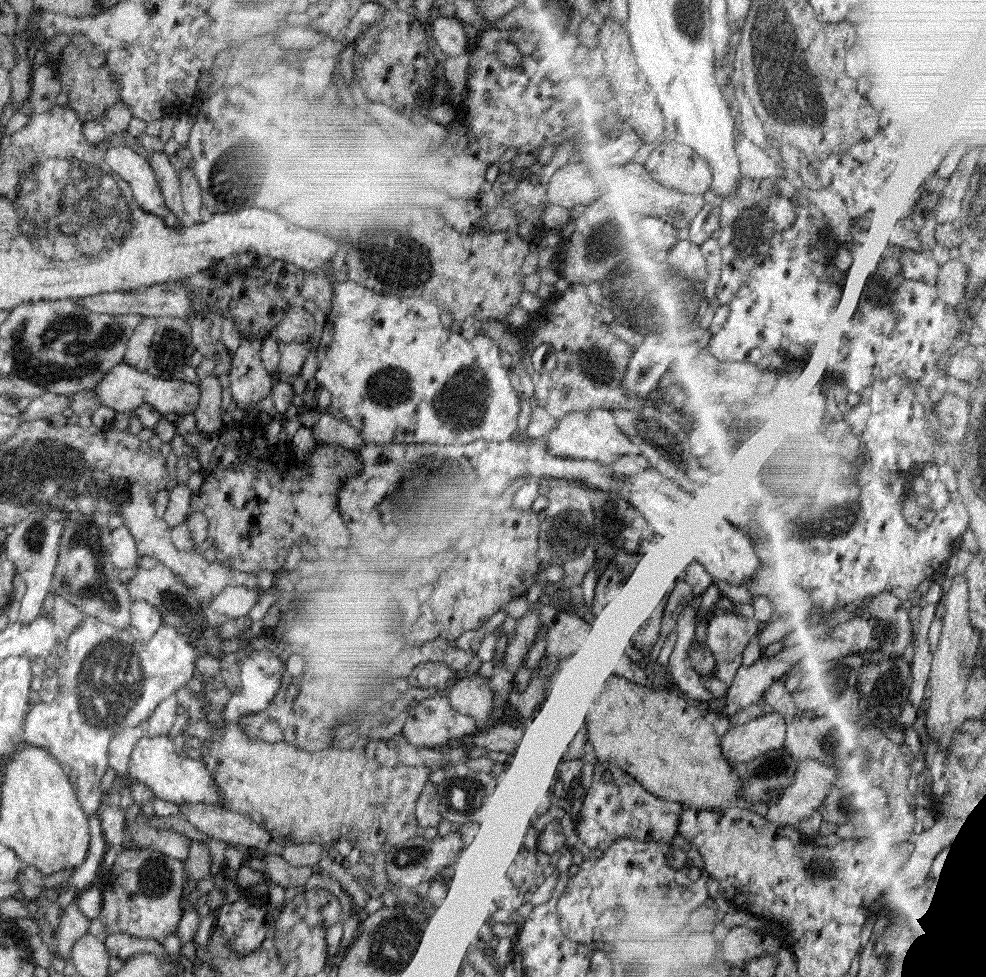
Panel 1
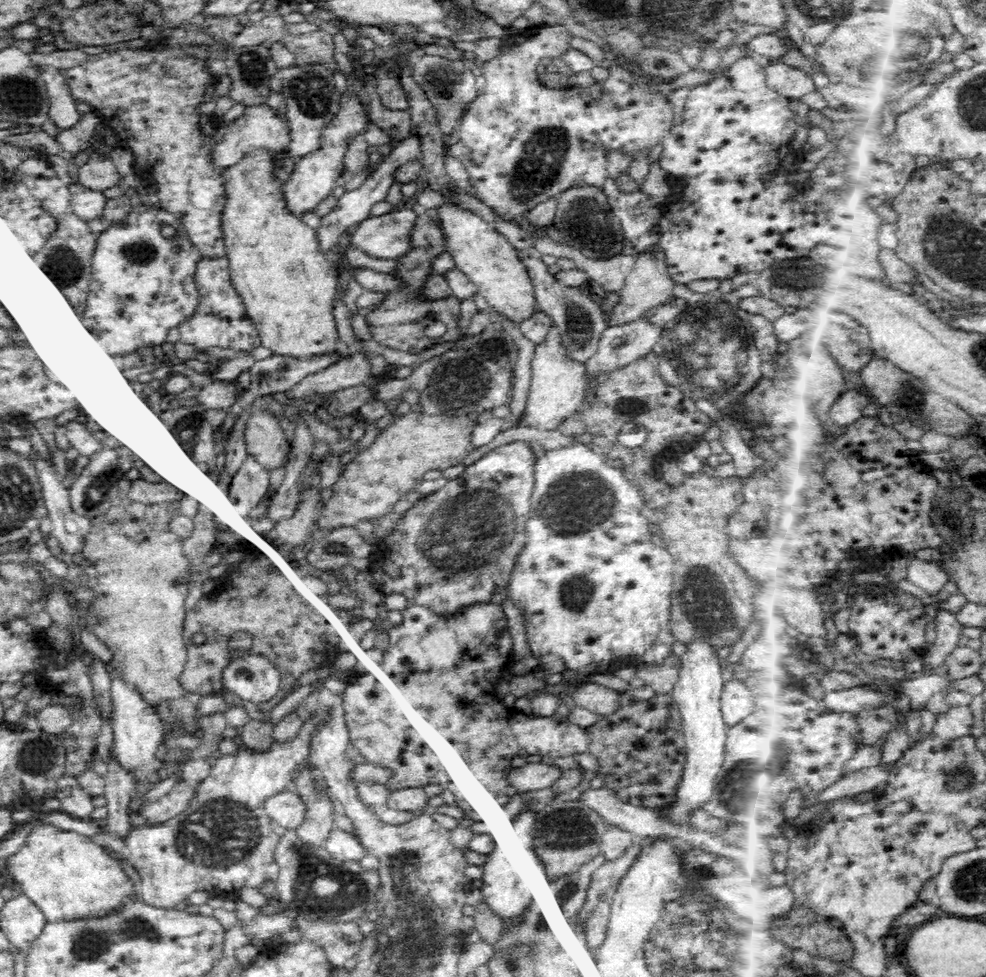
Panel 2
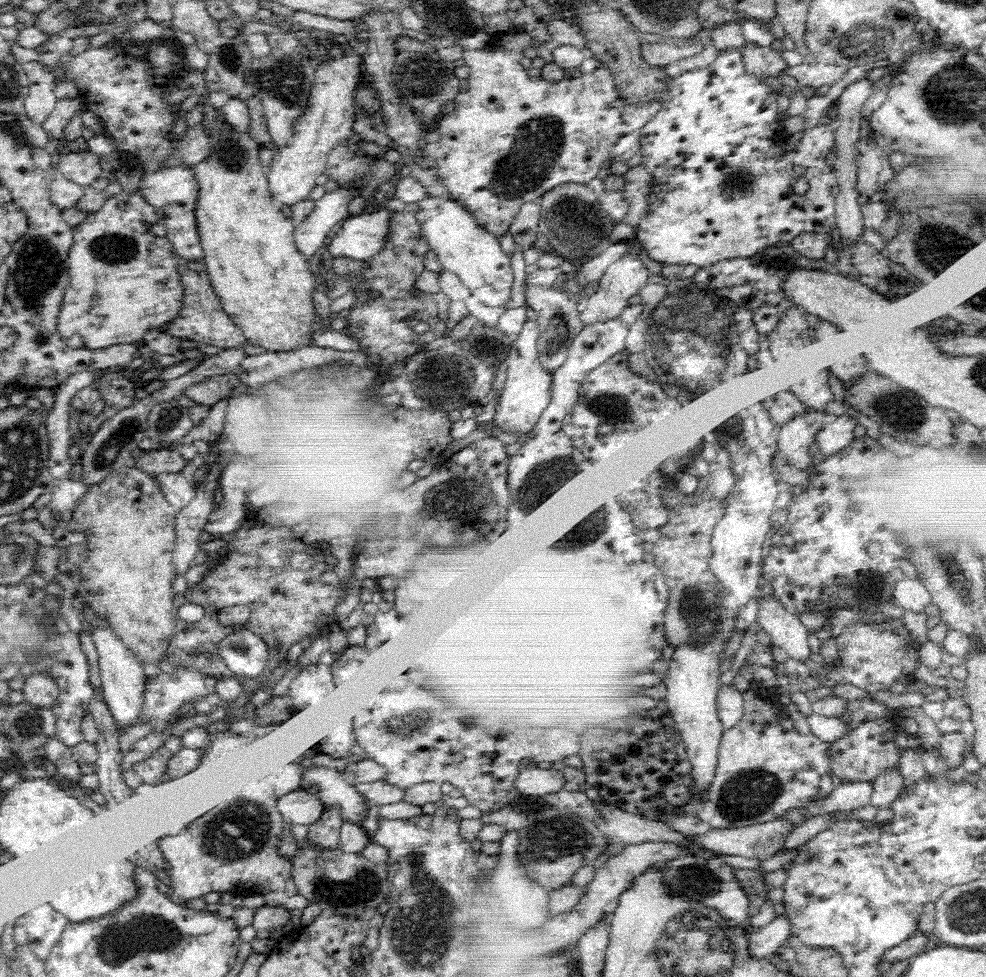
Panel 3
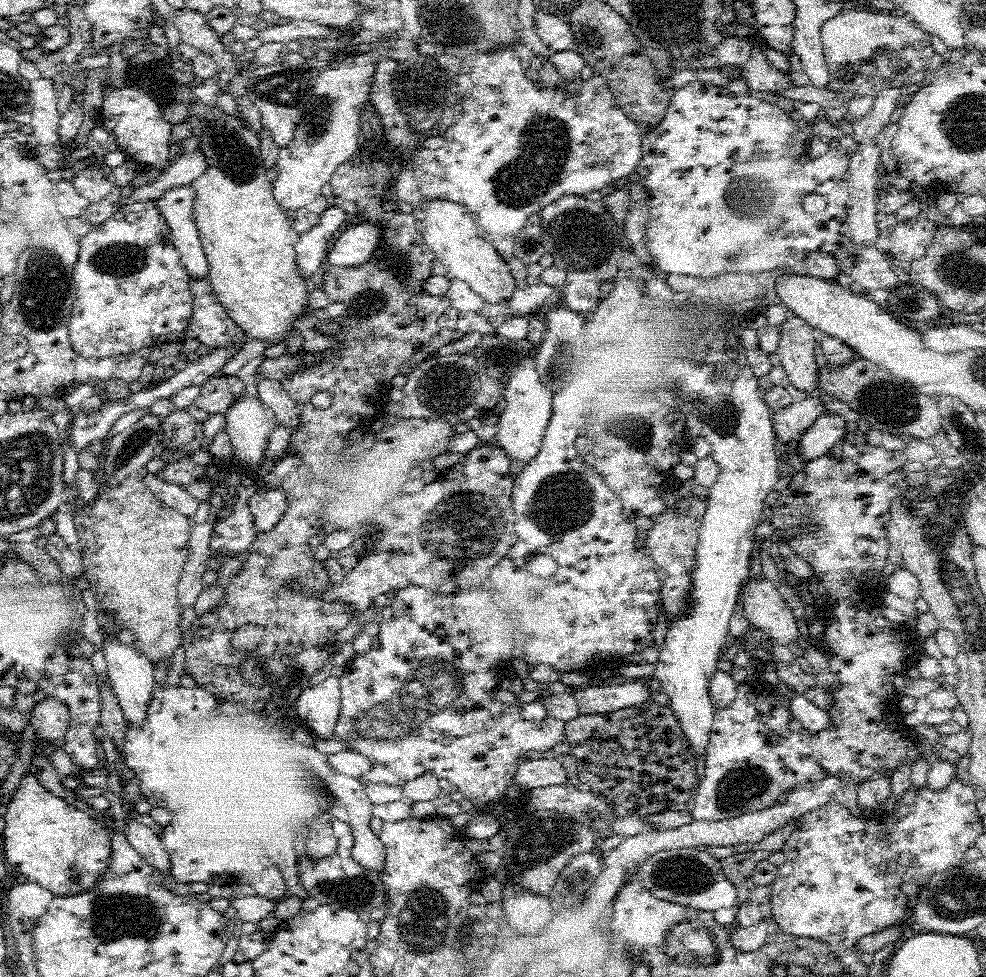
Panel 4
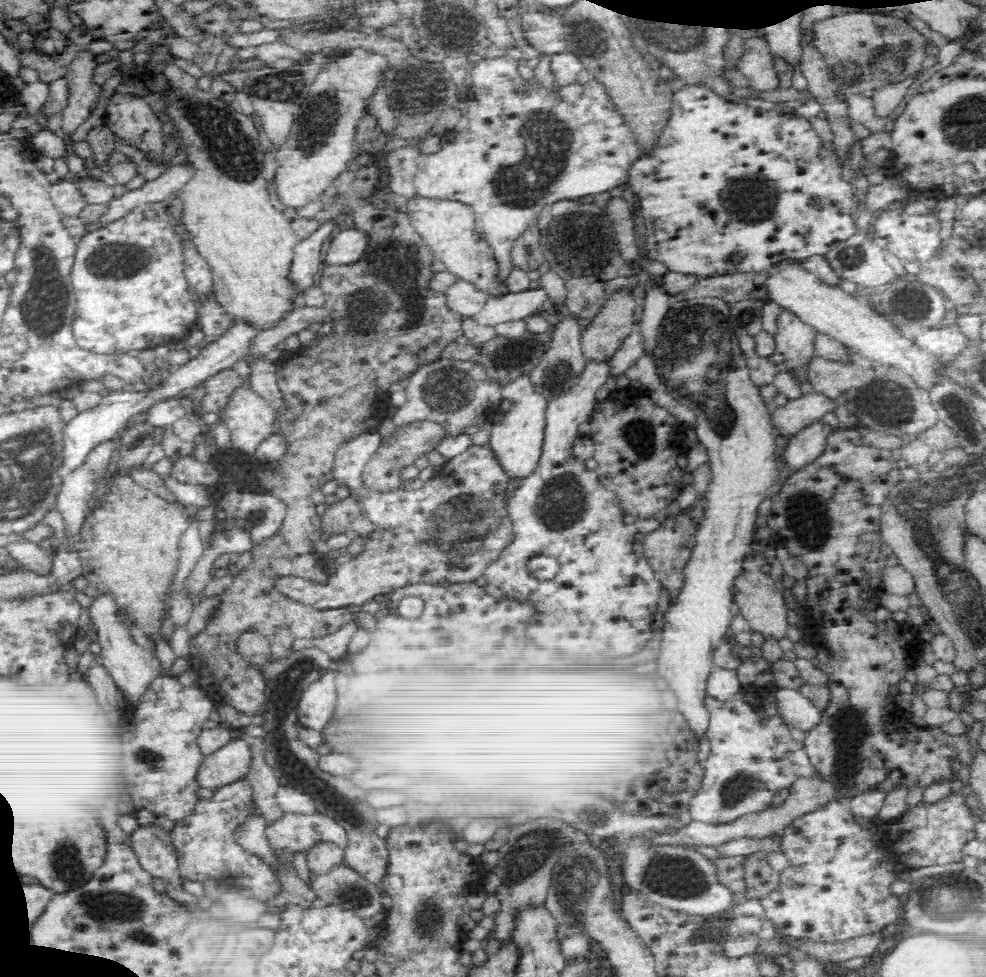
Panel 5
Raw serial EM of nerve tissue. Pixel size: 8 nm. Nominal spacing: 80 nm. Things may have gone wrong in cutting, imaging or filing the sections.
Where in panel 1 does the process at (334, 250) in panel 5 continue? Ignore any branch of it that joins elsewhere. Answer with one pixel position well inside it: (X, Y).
(727, 636)

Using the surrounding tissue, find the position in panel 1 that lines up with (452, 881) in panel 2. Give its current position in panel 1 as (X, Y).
(108, 442)

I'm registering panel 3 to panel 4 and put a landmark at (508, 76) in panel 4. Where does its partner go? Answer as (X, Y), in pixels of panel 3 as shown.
(505, 72)

